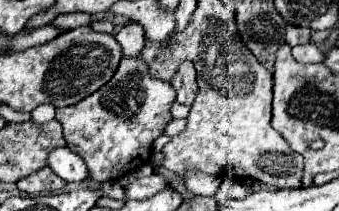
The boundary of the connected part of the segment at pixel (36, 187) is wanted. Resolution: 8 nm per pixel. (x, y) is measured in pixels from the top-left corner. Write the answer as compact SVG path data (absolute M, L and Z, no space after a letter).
M49 166L43 168L43 172L35 172L35 176L27 176L17 182L17 188L27 194L47 194L53 190L61 190L65 186L67 182L61 180L55 172L51 172Z

